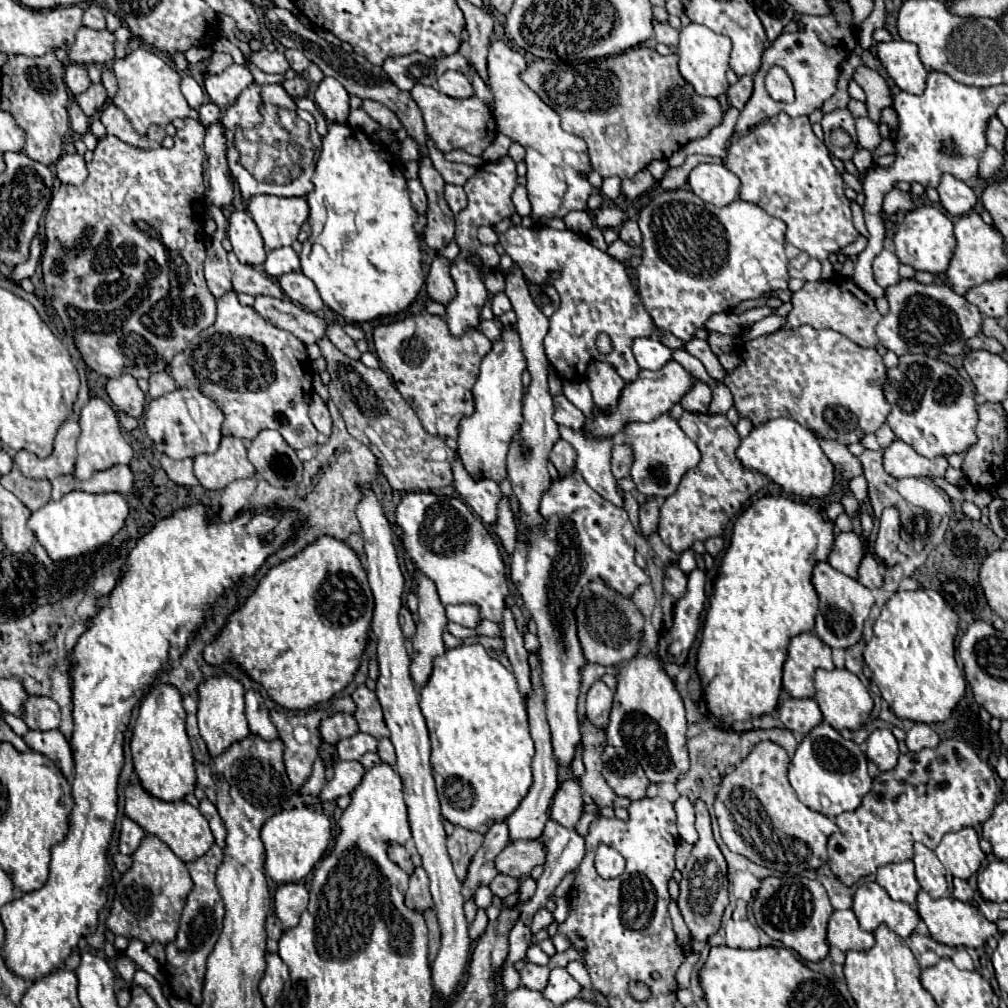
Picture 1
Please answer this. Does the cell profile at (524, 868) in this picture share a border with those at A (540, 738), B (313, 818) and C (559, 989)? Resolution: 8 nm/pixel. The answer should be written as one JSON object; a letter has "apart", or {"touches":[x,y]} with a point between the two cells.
{"A":{"touches":[524,838]},"B":"apart","C":"apart"}

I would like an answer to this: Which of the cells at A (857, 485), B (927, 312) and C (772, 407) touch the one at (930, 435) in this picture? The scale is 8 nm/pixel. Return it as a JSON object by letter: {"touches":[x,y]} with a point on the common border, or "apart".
{"A":"apart","B":{"touches":[914,353]},"C":{"touches":[885,395]}}

